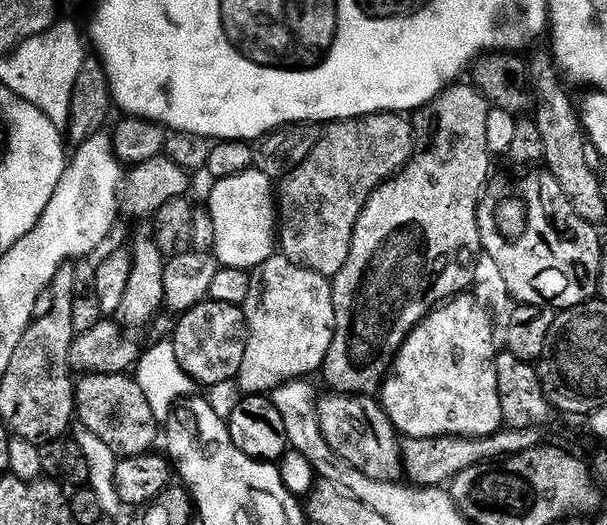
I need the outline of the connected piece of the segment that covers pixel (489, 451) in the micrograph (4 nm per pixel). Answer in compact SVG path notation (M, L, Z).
M500 430L492 436L430 436L429 438L406 437L398 449L398 459L403 462L403 472L410 483L418 487L450 485L457 474L469 470L478 464L494 462L500 458L515 455L528 447L528 433Z

